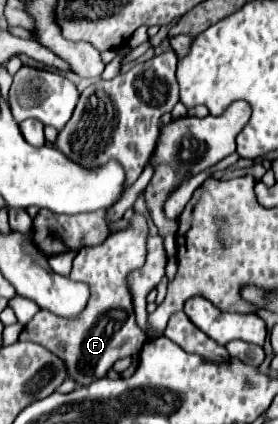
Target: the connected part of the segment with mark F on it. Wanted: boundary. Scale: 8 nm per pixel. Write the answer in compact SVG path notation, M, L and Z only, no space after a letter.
M134 215L128 229L110 235L102 245L84 247L74 257L70 279L82 281L90 287L90 299L78 319L65 319L40 309L32 321L22 329L18 341L32 341L66 361L68 375L78 387L86 387L96 379L106 377L108 369L122 357L132 357L148 339L136 325L126 277L130 271L144 265L146 259L146 217Z

